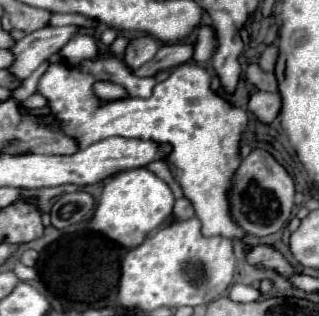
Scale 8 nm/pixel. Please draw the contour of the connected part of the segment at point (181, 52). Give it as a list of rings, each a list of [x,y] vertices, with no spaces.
[[[165,44],[165,46],[159,48],[159,52],[155,54],[153,60],[149,60],[141,68],[133,70],[133,74],[139,76],[139,78],[155,76],[159,70],[169,70],[169,68],[175,68],[179,64],[189,62],[191,54],[193,54],[191,44]]]

